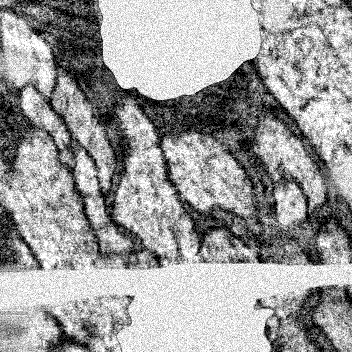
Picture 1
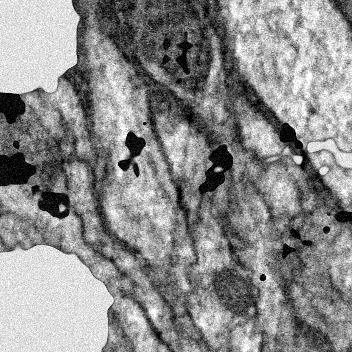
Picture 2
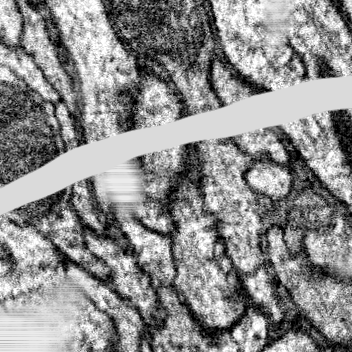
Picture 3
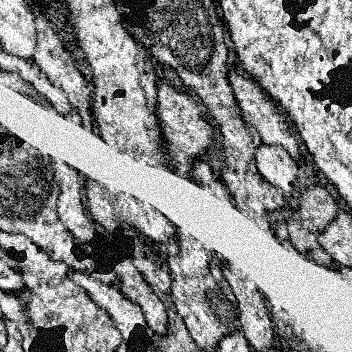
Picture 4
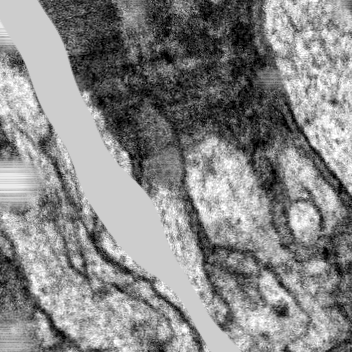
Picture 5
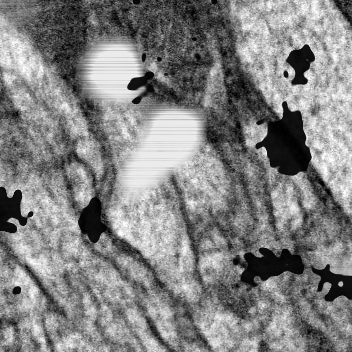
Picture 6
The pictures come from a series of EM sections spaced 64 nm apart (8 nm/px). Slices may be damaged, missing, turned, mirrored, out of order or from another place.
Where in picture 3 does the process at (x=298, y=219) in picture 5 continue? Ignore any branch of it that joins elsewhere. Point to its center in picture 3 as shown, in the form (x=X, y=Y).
(x=273, y=181)

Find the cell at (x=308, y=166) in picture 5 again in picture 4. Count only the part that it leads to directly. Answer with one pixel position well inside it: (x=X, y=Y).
(x=257, y=111)

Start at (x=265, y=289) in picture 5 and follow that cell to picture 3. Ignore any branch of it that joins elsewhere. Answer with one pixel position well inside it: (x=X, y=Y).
(x=216, y=302)

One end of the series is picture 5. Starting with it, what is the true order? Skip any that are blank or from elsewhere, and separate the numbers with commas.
5, 1, 6, 2, 4, 3

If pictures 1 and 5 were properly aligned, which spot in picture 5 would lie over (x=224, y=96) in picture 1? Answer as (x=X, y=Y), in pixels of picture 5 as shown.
(x=240, y=92)

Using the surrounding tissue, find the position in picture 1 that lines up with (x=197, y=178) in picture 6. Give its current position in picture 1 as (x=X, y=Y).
(x=198, y=166)

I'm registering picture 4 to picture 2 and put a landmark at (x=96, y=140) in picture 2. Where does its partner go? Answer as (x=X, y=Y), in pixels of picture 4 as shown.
(x=103, y=126)

